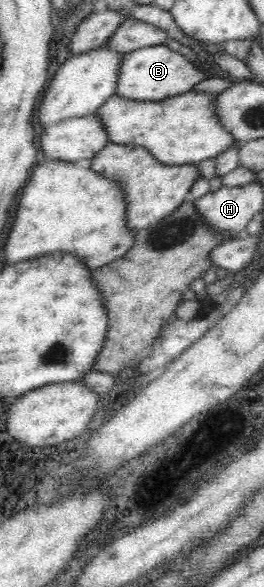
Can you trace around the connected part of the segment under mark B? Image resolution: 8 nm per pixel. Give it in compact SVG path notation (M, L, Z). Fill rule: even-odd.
M166 44L150 45L122 54L114 94L134 101L159 102L174 95L190 92L198 81L211 76L201 65Z

